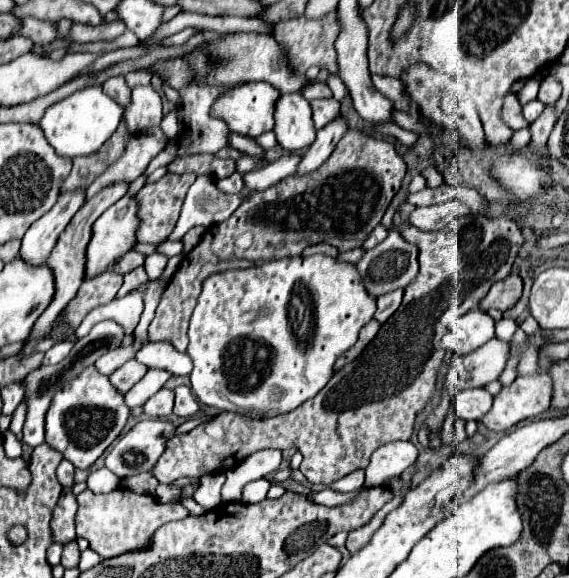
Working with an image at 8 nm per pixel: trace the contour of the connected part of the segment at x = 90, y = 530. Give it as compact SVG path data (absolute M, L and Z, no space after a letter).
M89 489L77 497L79 509L75 515L77 537L89 541L89 547L99 553L101 559L111 559L123 553L131 553L133 549L145 549L151 545L151 537L155 529L163 523L179 521L189 515L189 511L181 503L161 505L151 495L137 495L129 489L115 489L105 495L95 495Z

